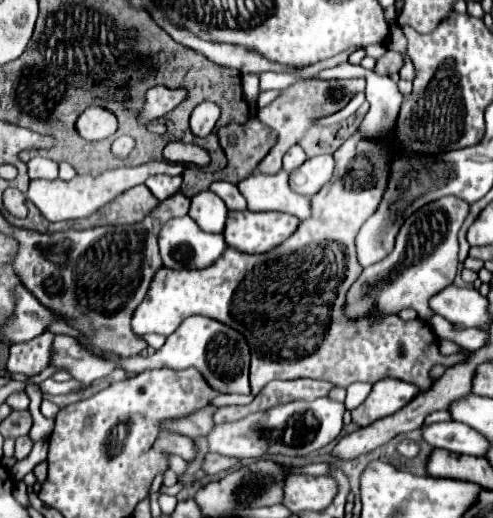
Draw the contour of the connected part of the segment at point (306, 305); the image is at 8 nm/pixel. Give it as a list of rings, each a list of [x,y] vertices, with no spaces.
[[[357,134],[343,142],[335,156],[335,170],[329,180],[315,196],[311,196],[313,216],[309,220],[301,220],[297,232],[279,244],[277,248],[261,254],[249,256],[245,252],[237,252],[235,248],[225,248],[225,252],[205,270],[169,270],[161,268],[157,276],[153,276],[149,292],[145,300],[135,308],[131,328],[135,334],[163,334],[169,336],[177,330],[177,326],[193,314],[201,314],[213,320],[219,320],[235,330],[239,330],[251,348],[251,394],[259,394],[261,388],[271,380],[297,380],[297,378],[313,378],[325,380],[333,386],[347,388],[353,382],[369,382],[375,384],[385,376],[401,378],[405,382],[417,384],[419,390],[427,392],[433,384],[429,380],[429,368],[433,364],[461,364],[469,350],[455,352],[451,356],[439,354],[437,340],[429,324],[421,320],[401,320],[399,316],[385,316],[379,322],[351,322],[343,314],[345,294],[351,284],[361,274],[361,266],[355,256],[355,236],[361,224],[377,210],[381,196],[385,192],[387,176],[389,176],[389,160],[387,150],[375,142],[365,142]]]

